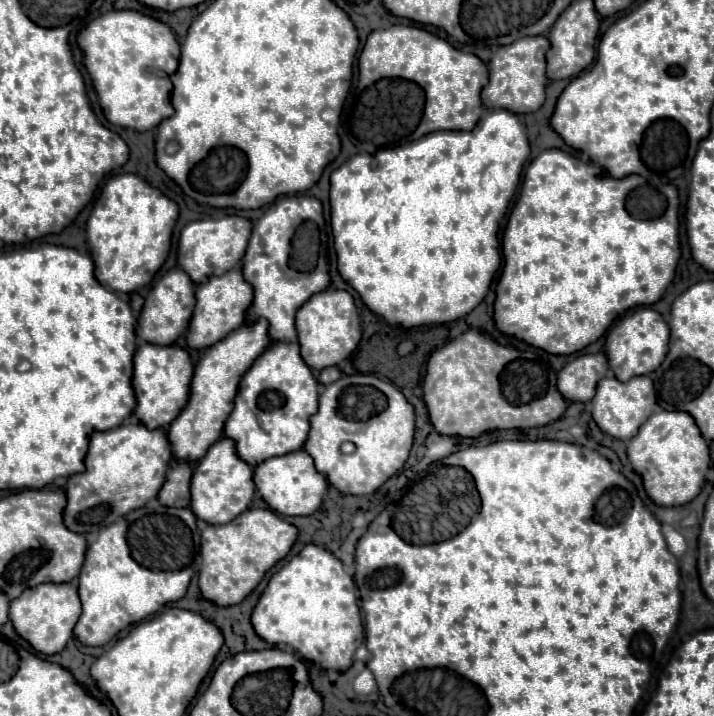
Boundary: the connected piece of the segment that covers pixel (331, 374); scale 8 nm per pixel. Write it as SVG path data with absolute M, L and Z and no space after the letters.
M328 367L328 369L322 369L318 373L318 383L320 385L330 385L330 383L334 383L340 377L342 377L342 371L338 367Z

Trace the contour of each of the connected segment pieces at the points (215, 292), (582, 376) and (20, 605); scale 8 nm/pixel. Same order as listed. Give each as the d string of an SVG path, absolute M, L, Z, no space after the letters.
M236 267L228 271L222 277L212 277L204 285L196 287L196 307L190 319L190 327L186 333L186 343L188 347L200 351L206 349L220 339L224 339L228 333L232 333L236 327L244 325L244 313L252 301L252 287L244 281L242 269Z
M602 353L598 355L580 355L558 373L556 387L568 401L588 403L594 397L596 383L608 373L608 361Z
M42 583L24 591L18 599L10 601L8 617L16 633L44 655L60 653L72 639L72 629L80 617L80 599L72 583Z

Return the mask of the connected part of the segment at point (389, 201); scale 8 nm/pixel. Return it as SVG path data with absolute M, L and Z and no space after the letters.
M500 109L500 111L490 111L486 117L482 117L472 131L436 131L408 145L382 149L376 155L362 153L362 155L350 157L342 167L338 167L330 175L330 227L334 235L334 249L338 257L340 277L360 295L362 303L388 325L402 325L404 329L410 329L420 325L450 323L468 315L486 297L492 277L502 263L496 231L502 217L506 215L508 203L520 181L524 159L528 159L528 155L530 155L530 145L520 119L514 113Z

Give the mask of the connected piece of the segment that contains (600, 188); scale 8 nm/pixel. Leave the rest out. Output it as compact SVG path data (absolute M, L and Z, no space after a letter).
M558 149L542 151L536 159L530 161L524 183L518 195L518 201L508 217L504 235L502 235L502 255L504 255L504 267L502 275L496 285L496 301L494 301L494 323L496 329L502 335L512 335L532 347L540 347L548 351L550 355L572 355L576 351L582 351L586 345L594 343L604 335L611 325L619 320L634 307L652 305L664 295L666 287L670 285L674 277L674 269L680 257L680 245L678 245L678 191L672 185L666 185L662 189L652 187L644 177L630 175L626 179L612 179L608 175L598 177L602 169L598 165L592 165L580 157L568 155Z

